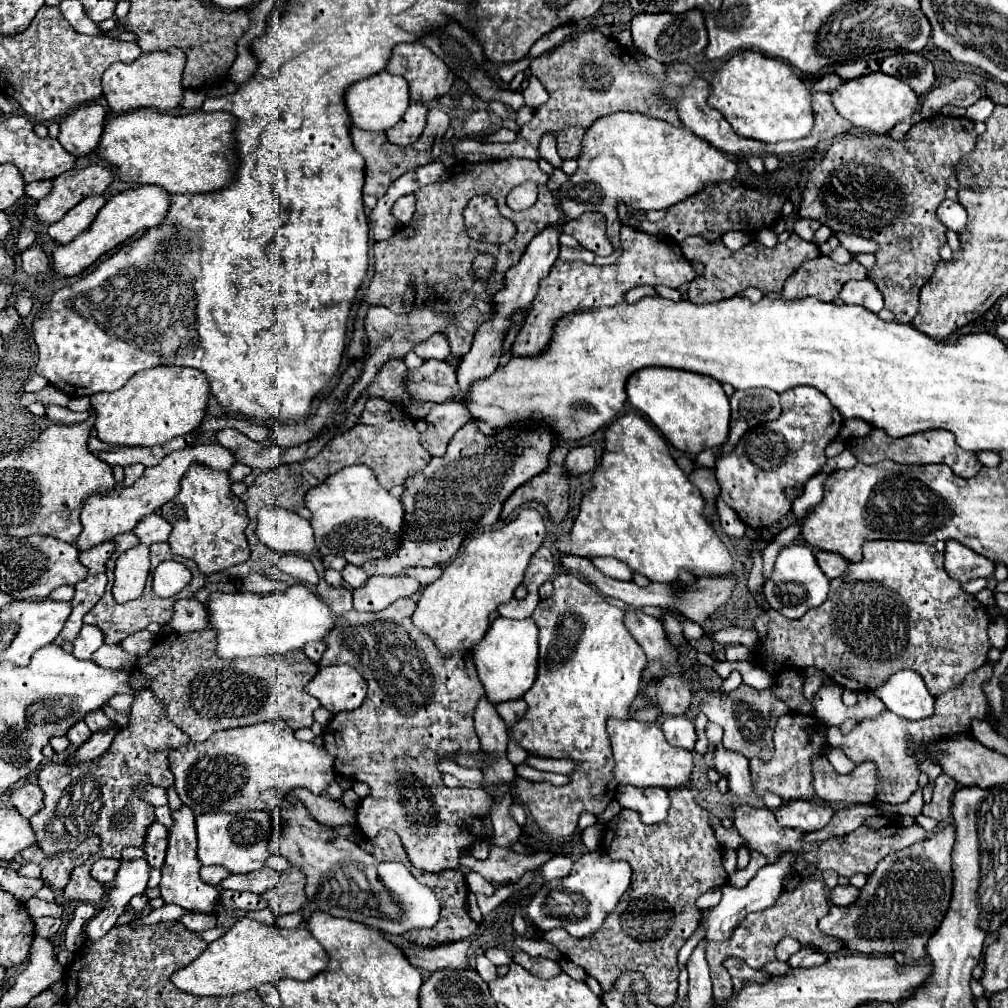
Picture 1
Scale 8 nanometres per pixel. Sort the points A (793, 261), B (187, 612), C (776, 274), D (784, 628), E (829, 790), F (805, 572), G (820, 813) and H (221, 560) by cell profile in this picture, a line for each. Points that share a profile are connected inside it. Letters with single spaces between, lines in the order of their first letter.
A C
B
D
E
F
G
H

